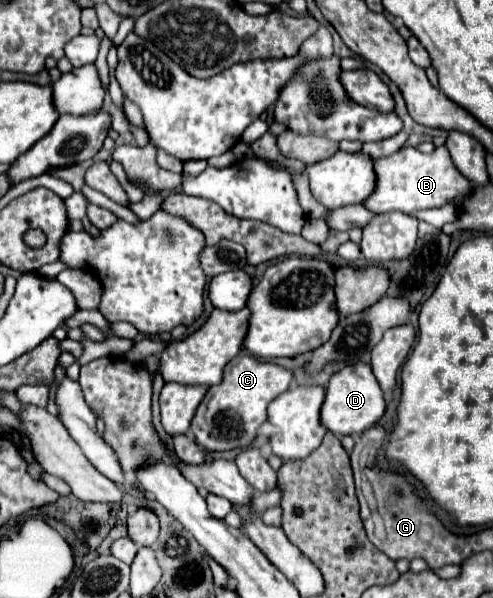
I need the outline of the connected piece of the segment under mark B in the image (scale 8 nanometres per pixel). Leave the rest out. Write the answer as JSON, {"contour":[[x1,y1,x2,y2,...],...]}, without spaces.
{"contour":[[446,146,436,148,430,154,422,154,418,148,400,148,396,154,376,160,378,184,374,194,364,202,369,211,381,214,388,211,402,211,416,214,416,210,436,208,440,204,460,200,474,192,474,186,460,176,458,168,452,164]]}

